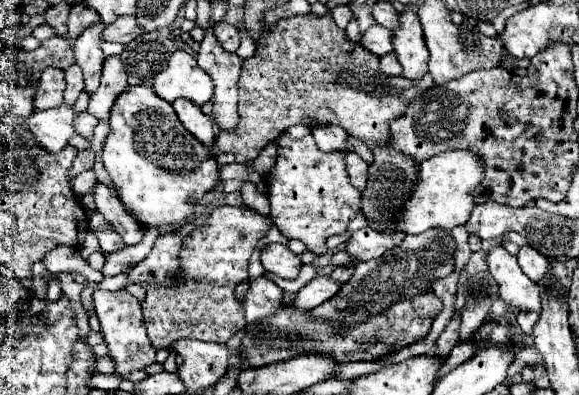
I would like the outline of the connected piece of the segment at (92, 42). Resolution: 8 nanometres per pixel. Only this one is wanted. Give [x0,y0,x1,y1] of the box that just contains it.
[74,22,104,94]

